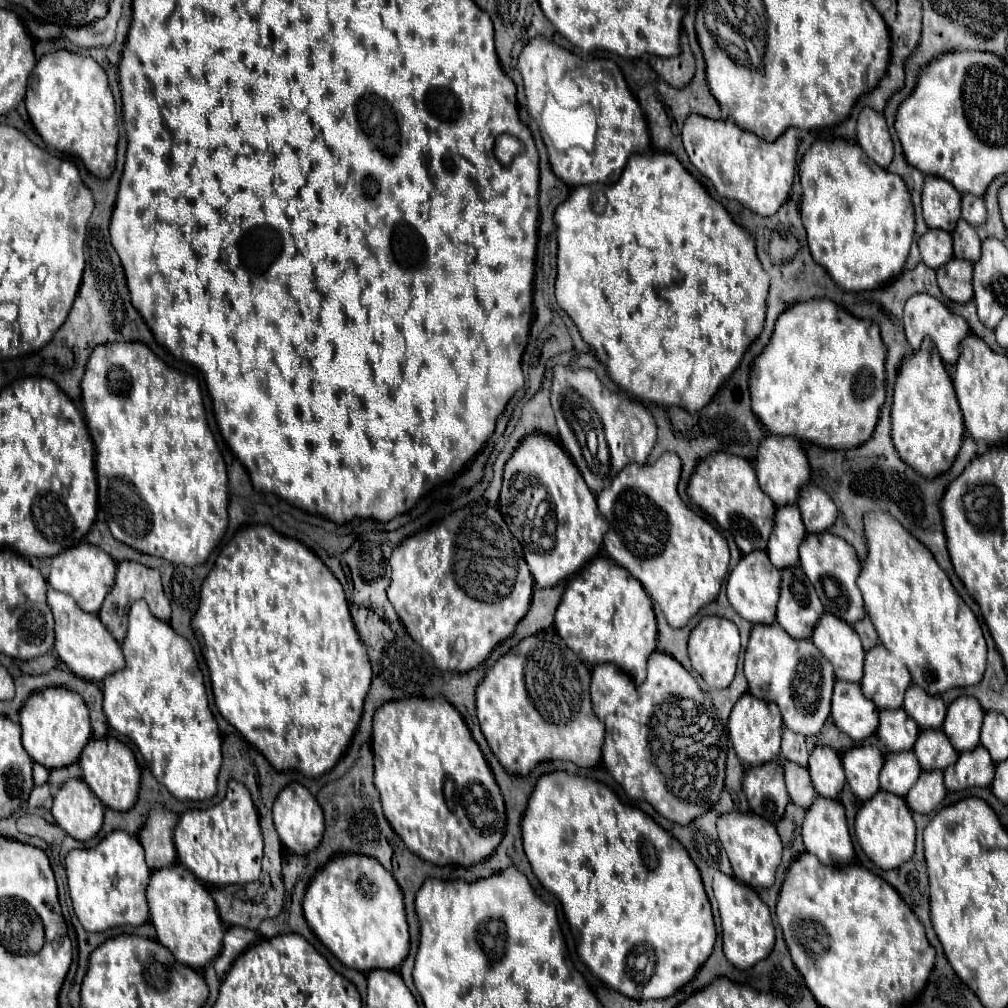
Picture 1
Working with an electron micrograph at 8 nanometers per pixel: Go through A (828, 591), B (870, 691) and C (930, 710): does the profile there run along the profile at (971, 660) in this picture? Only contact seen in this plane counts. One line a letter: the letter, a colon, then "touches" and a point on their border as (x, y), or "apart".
A: touches (860, 589)
B: touches (900, 658)
C: touches (925, 690)

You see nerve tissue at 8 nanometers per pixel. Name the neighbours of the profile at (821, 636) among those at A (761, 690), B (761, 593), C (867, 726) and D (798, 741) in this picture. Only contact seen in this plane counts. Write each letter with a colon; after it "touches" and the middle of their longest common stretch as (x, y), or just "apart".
A: touches (825, 657)
B: apart
C: touches (848, 680)
D: apart

